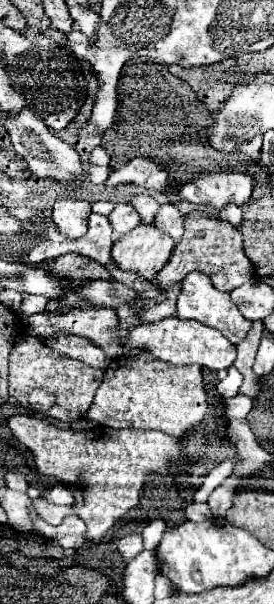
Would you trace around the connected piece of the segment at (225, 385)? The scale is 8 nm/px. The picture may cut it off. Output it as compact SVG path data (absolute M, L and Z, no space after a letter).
M230 367L226 379L222 379L222 381L218 383L218 393L220 393L224 399L234 397L234 395L238 395L240 385L242 385L242 375L238 373L236 367Z

